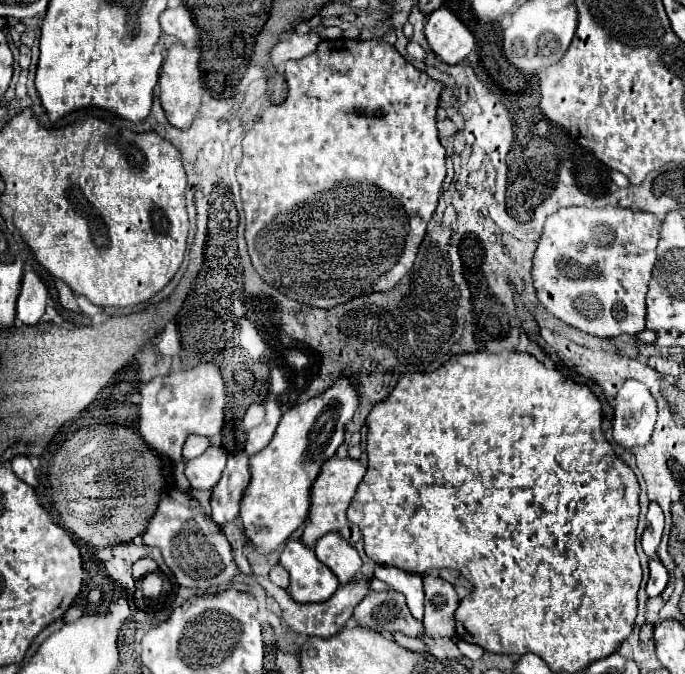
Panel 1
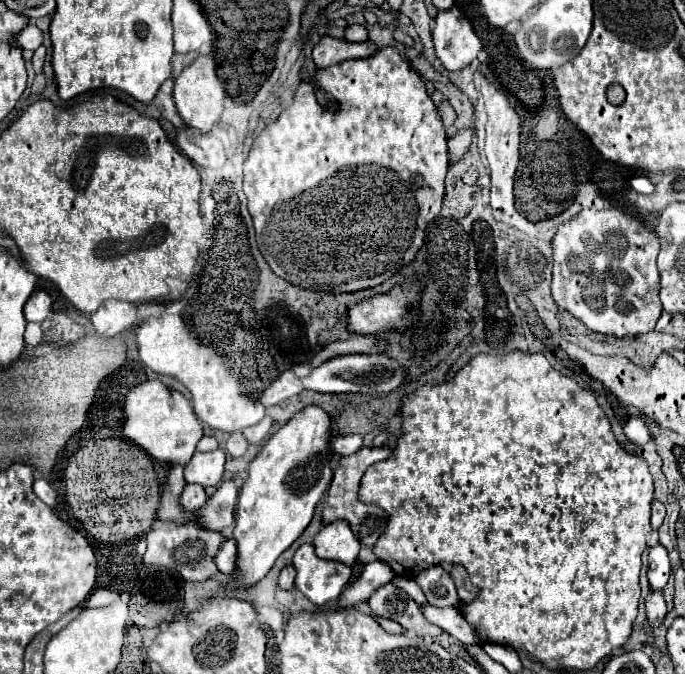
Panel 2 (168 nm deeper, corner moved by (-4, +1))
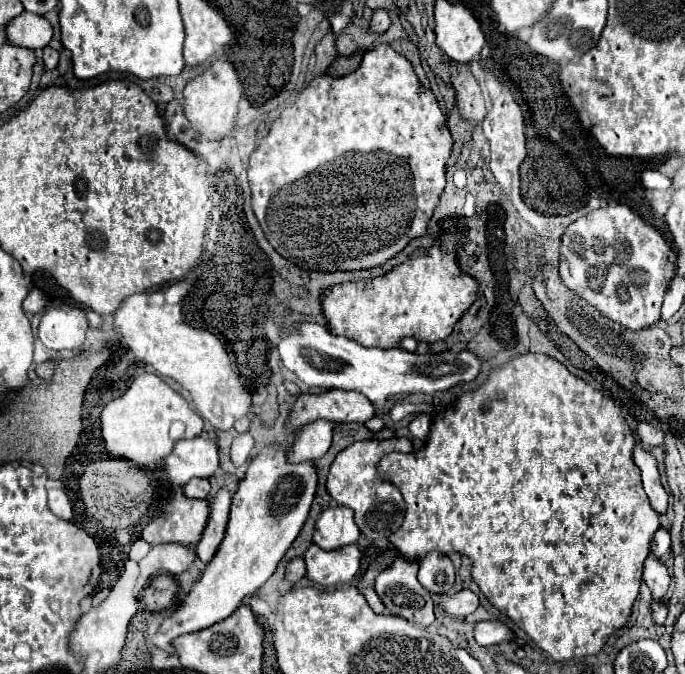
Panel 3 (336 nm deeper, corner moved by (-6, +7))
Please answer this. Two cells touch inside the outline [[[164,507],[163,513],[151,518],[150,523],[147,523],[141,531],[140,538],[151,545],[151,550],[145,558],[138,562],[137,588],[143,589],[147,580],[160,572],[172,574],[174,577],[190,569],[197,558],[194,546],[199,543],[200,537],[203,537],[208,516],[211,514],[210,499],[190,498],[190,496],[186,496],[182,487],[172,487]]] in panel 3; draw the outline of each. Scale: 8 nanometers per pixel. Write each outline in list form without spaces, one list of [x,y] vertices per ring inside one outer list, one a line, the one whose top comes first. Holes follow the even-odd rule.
[[[172,487],[160,516],[151,518],[140,538],[150,545],[181,543],[194,547],[203,537],[211,514],[210,499],[195,500],[186,496],[182,487]]]
[[[159,543],[151,545],[147,556],[138,562],[139,582],[137,588],[147,584],[147,580],[160,572],[178,576],[192,567],[197,558],[194,547],[181,543]]]

